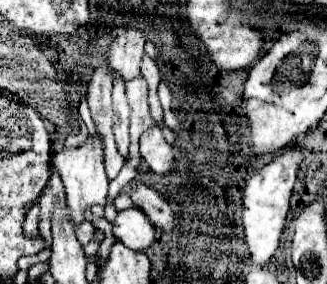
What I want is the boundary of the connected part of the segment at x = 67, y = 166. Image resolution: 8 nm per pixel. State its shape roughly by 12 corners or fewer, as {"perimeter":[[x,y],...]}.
{"perimeter":[[102,142],[54,154],[74,226],[108,200]]}

